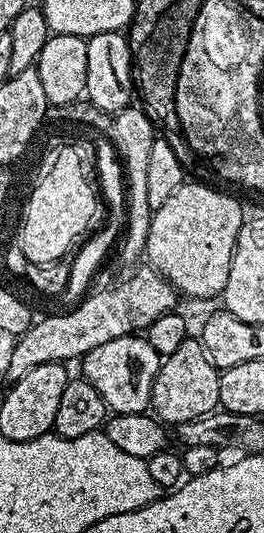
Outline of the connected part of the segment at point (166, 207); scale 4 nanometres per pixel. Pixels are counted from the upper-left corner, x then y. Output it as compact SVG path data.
M185 183L160 209L151 214L151 226L147 236L145 257L150 268L155 269L165 280L170 281L180 294L187 297L218 298L225 287L225 279L229 279L229 263L237 243L237 235L245 220L245 212L227 193L218 193L207 185L191 185Z

